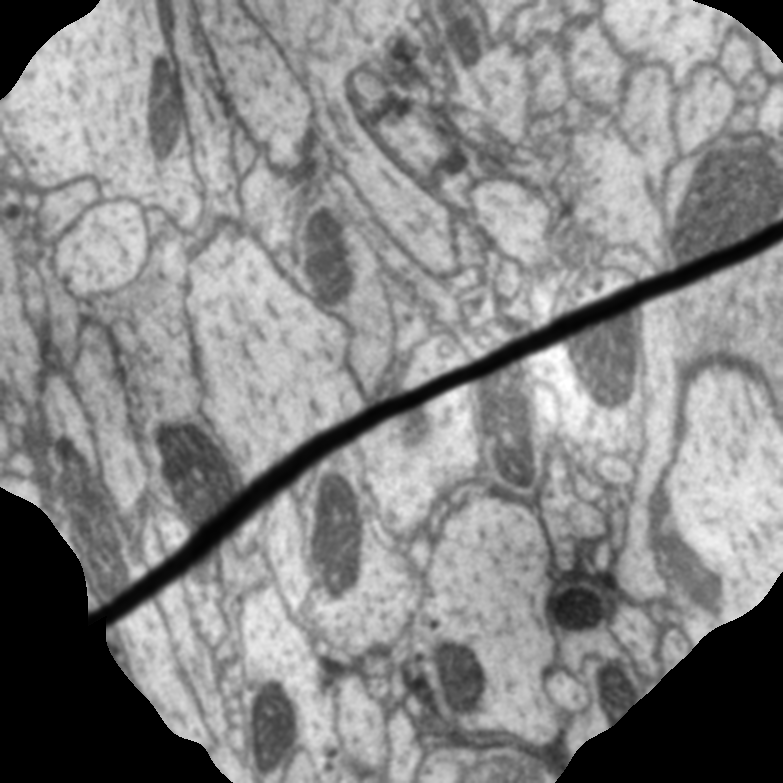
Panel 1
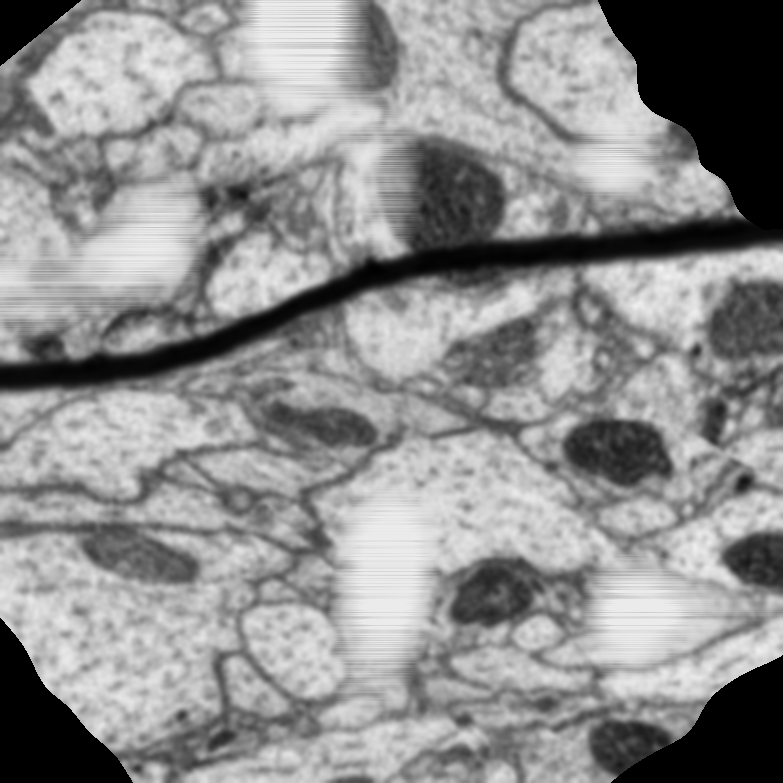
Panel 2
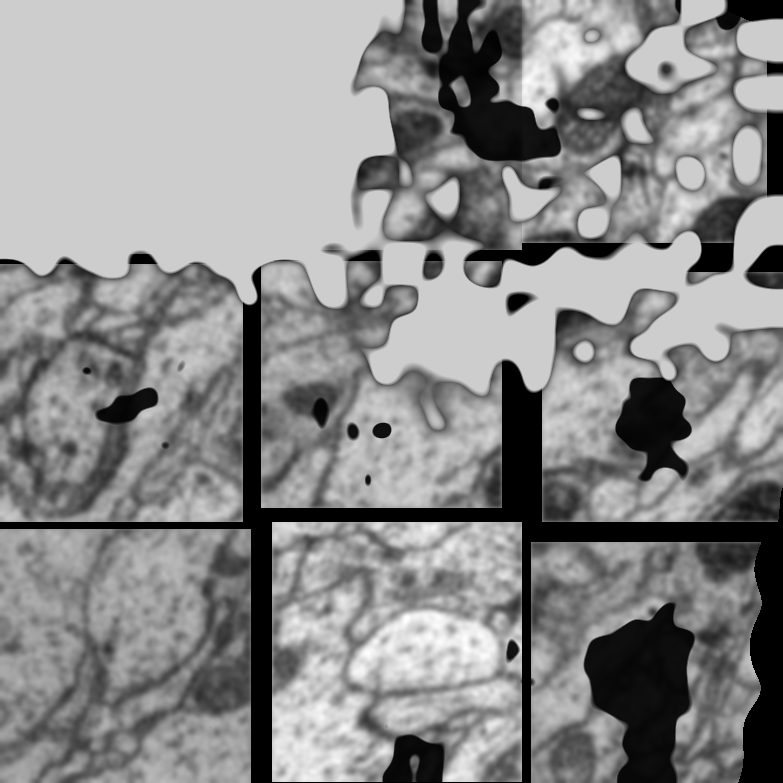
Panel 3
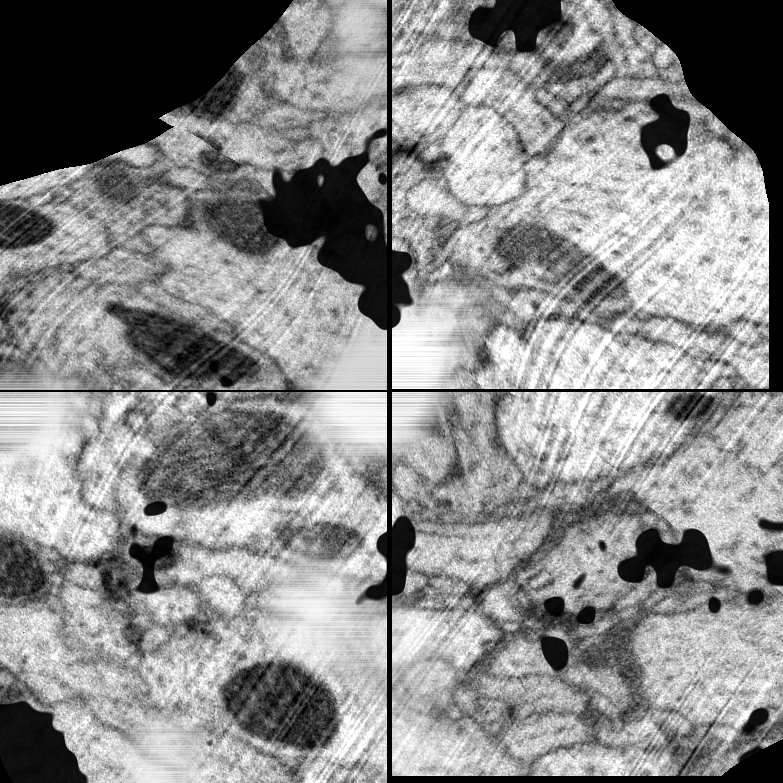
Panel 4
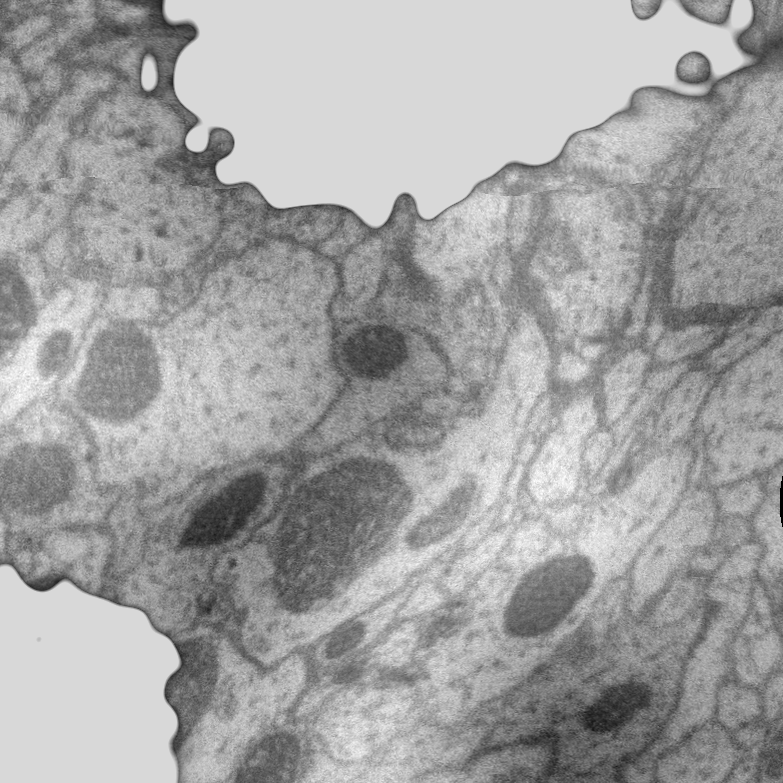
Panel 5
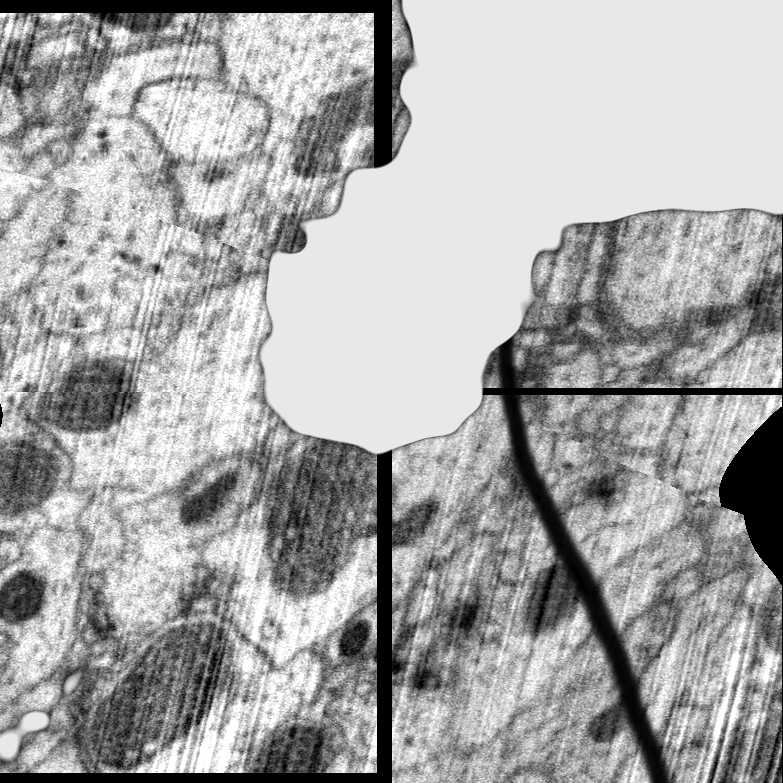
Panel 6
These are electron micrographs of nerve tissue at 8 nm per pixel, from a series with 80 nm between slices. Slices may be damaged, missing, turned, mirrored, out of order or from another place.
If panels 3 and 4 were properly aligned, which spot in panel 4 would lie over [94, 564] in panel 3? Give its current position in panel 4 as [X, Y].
[650, 463]

